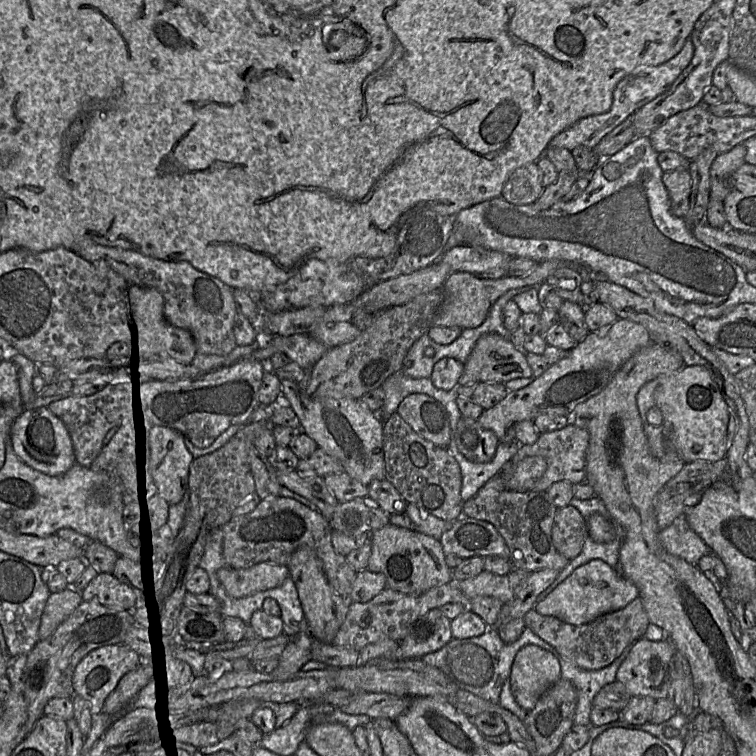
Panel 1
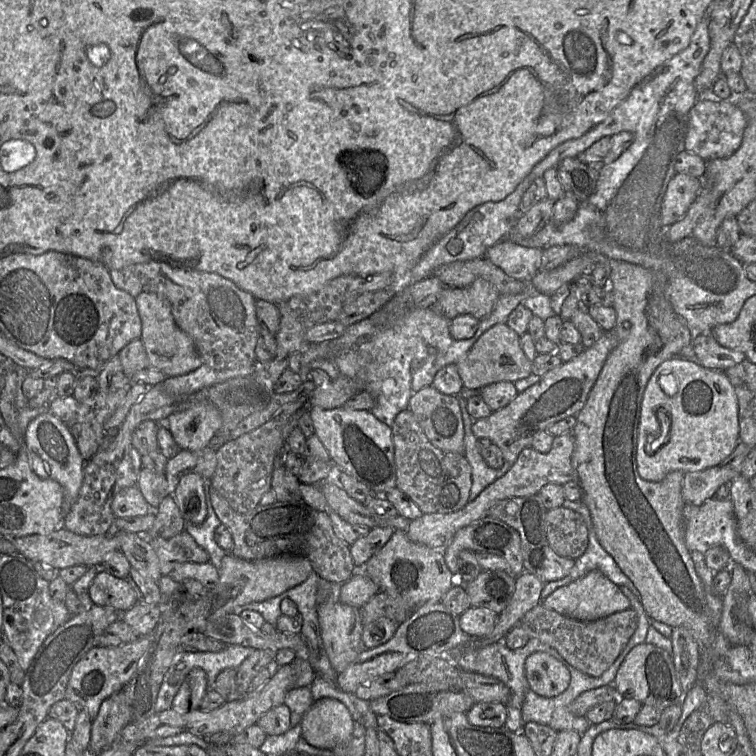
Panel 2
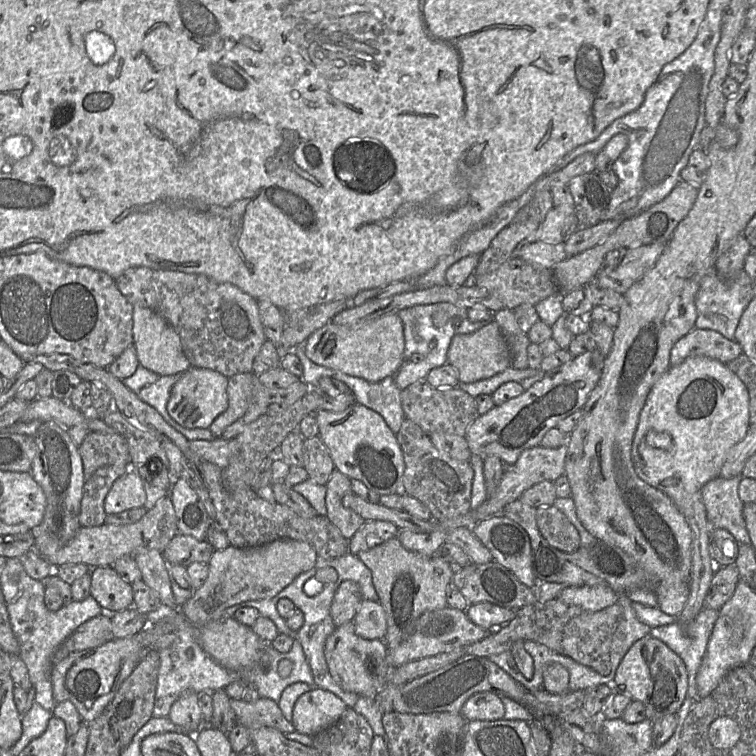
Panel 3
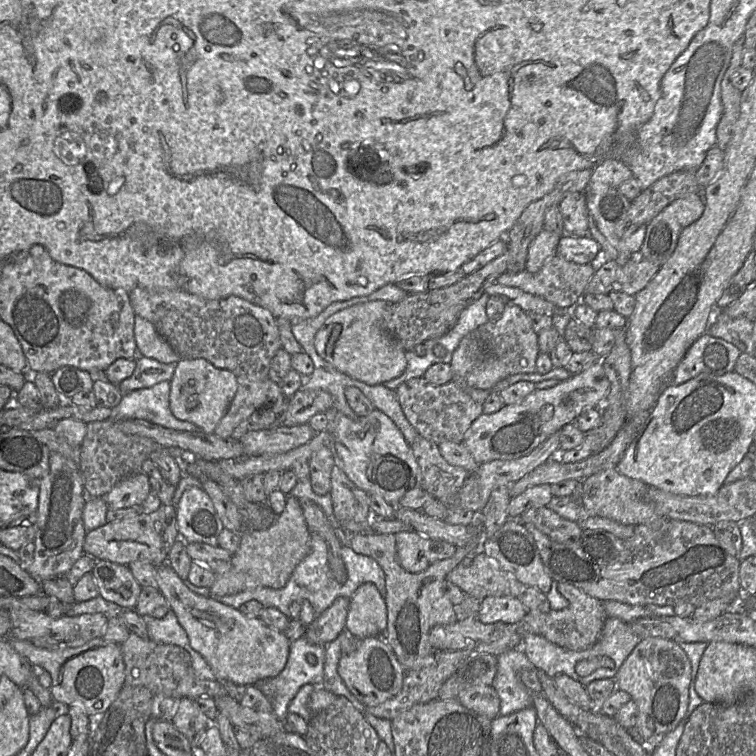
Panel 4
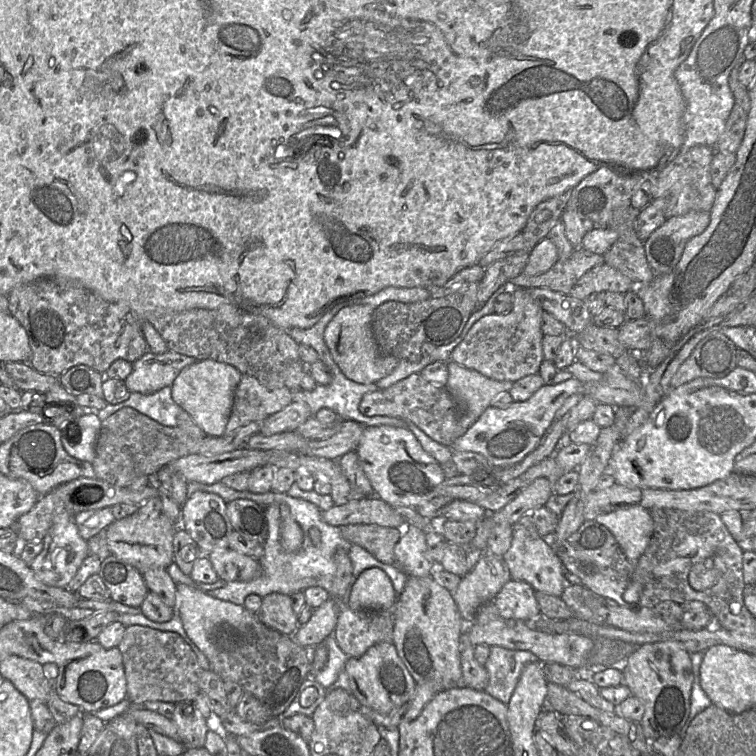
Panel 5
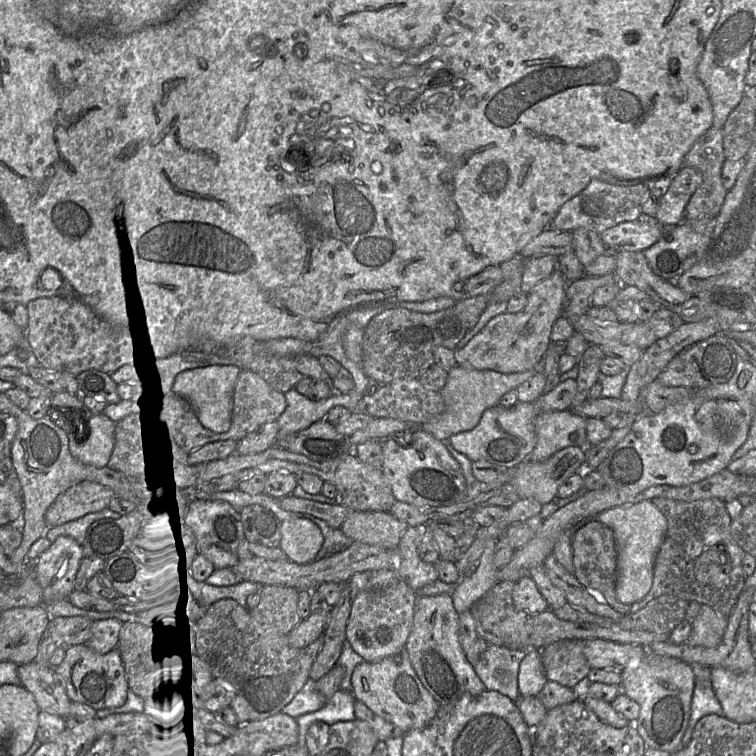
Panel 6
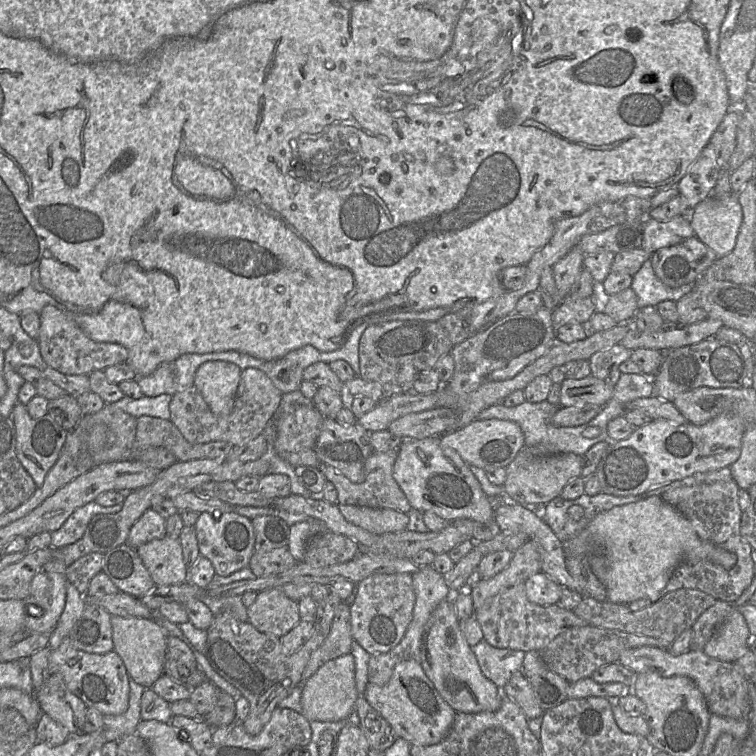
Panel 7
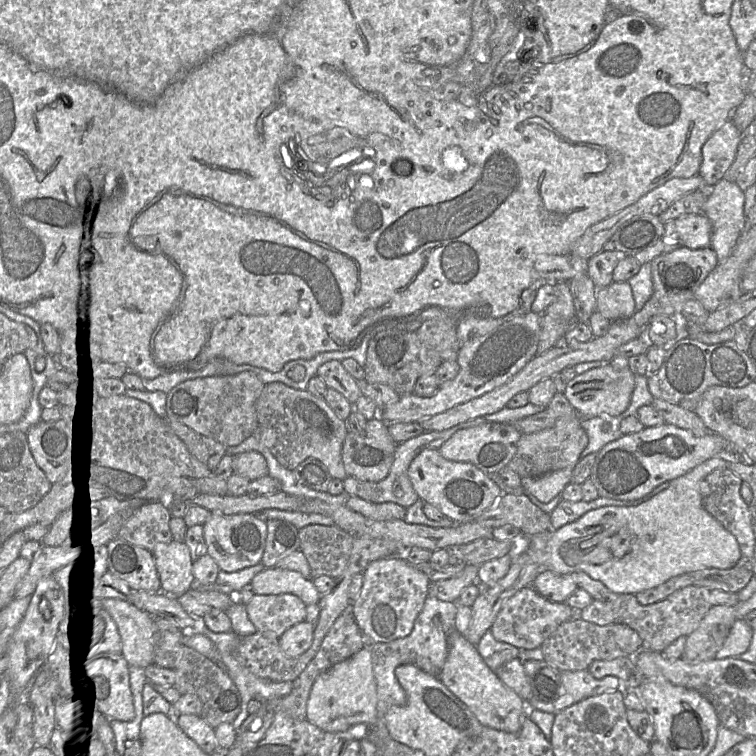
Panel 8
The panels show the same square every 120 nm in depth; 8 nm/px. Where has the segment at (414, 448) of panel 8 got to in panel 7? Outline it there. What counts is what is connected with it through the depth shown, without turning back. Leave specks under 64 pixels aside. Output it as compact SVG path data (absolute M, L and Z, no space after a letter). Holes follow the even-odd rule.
M393 449L387 452L373 453L369 456L364 463L366 478L362 483L350 481L340 471L327 464L318 464L317 468L323 473L326 480L335 486L338 492L337 504L388 508L402 513L408 513L412 507L393 477L393 466L397 455L398 451Z

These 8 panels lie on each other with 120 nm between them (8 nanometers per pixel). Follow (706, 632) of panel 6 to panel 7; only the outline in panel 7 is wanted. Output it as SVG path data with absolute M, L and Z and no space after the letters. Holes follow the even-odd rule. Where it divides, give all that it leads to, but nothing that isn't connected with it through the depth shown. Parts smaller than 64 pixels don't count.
M734 609L717 627L703 652L709 657L735 662L750 648L750 631L741 613Z

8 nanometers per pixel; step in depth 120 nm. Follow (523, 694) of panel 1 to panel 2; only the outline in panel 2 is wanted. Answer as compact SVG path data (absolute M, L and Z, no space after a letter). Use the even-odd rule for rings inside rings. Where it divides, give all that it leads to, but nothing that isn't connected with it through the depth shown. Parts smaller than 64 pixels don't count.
M535 652L526 659L525 675L530 690L547 698L563 693L571 678L568 669L545 652Z

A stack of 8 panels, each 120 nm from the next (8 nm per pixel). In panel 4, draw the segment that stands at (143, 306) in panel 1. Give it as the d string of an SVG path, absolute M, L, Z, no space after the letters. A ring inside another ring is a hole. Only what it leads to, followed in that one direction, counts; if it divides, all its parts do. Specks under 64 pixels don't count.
M135 315L134 336L139 356L155 359L161 363L178 363L181 357L158 333L155 326Z

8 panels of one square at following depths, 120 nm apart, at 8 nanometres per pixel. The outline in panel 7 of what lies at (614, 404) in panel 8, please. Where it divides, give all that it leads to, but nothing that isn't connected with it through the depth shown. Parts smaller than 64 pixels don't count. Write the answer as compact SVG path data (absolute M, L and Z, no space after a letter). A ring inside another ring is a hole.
M589 375L583 379L566 378L561 384L560 406L596 404L604 407L612 398L614 386Z

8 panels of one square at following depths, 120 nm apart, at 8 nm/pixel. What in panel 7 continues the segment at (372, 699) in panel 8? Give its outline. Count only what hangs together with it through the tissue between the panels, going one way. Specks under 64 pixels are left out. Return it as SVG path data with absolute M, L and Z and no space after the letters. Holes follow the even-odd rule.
M345 654L328 661L304 683L302 691L302 715L309 721L336 722L349 717L355 710L359 694L355 684L355 660Z

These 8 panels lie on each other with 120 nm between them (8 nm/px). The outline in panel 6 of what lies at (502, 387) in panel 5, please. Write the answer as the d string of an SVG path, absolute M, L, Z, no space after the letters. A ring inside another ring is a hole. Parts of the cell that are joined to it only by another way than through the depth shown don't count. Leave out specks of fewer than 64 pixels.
M541 361L534 369L512 374L476 370L456 365L447 372L445 385L440 390L446 410L442 414L424 422L422 429L441 441L448 440L455 434L469 431L478 424L486 409L497 406L504 394L516 389L537 372L542 372Z

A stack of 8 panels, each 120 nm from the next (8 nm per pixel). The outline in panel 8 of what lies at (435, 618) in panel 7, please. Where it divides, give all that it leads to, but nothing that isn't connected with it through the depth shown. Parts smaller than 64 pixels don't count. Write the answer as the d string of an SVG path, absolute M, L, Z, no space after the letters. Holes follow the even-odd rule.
M457 630L448 637L448 655L438 679L470 709L483 726L516 733L528 717L527 703L503 684L496 672L484 662L476 646Z

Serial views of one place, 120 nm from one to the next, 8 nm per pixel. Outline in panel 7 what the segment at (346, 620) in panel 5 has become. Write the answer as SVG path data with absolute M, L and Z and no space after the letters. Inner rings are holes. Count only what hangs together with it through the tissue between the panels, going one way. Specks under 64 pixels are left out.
M373 574L357 584L356 596L350 604L351 633L370 655L385 653L402 640L413 617L415 592L412 574Z

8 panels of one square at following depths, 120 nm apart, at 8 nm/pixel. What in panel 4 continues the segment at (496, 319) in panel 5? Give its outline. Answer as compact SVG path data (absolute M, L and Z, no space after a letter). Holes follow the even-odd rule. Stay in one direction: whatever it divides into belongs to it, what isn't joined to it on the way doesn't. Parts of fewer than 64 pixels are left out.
M507 302L502 316L488 321L477 329L485 348L485 354L478 364L466 375L464 384L478 389L493 389L508 376L536 372L536 359L540 351L537 333L533 330L528 313L518 305Z

